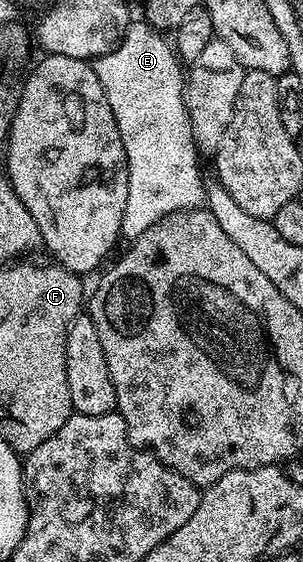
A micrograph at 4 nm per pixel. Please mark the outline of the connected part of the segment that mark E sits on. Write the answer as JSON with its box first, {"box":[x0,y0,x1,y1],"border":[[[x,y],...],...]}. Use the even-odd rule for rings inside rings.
{"box":[94,21,206,240],"border":[[[129,21],[127,30],[114,49],[95,59],[94,69],[106,92],[110,112],[118,124],[122,136],[122,148],[126,152],[128,165],[128,187],[126,188],[126,212],[122,216],[121,239],[131,240],[142,236],[146,228],[163,222],[179,210],[195,210],[206,202],[206,181],[200,175],[200,164],[196,141],[192,135],[192,121],[188,105],[184,103],[186,74],[177,57],[173,43],[163,33],[153,30],[147,21]]]}

